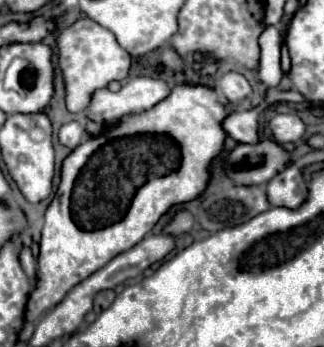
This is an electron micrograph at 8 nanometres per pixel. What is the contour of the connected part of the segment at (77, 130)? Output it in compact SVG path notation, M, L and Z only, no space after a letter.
M71 121L71 123L65 123L61 129L59 129L59 141L63 145L67 145L69 149L73 149L75 145L79 145L81 141L87 139L87 127L83 123L77 123L77 121Z

